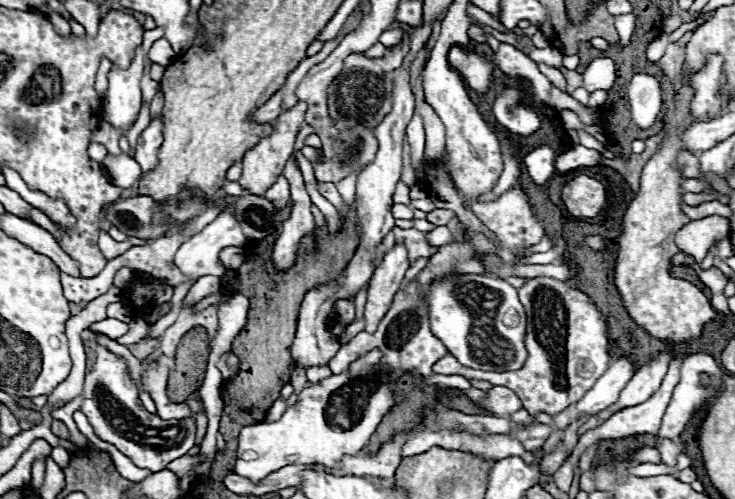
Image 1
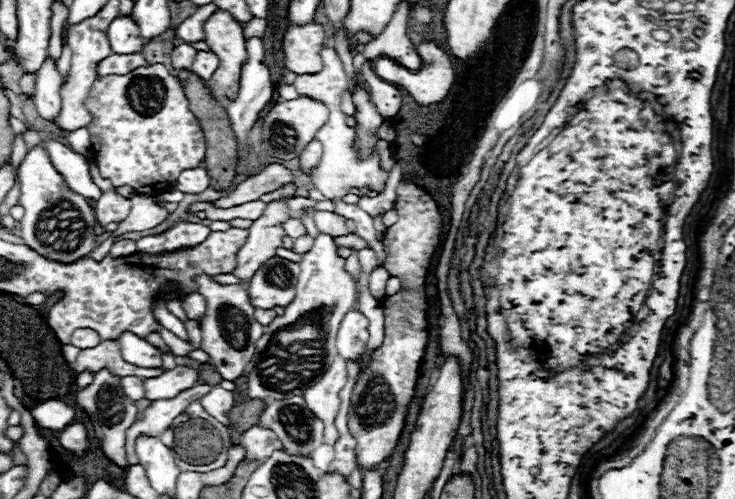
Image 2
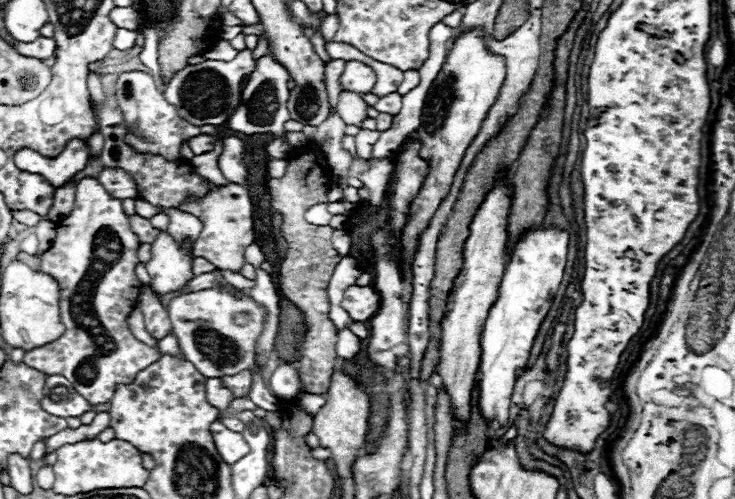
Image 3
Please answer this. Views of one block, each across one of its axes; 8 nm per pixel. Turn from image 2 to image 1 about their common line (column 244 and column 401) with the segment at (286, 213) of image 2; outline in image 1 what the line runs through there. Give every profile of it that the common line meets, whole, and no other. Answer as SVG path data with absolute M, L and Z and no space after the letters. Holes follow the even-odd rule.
M394 244L374 270L374 276L368 282L368 302L364 310L366 332L374 332L382 316L386 316L394 294L400 290L406 270L410 268L408 250L404 244Z

